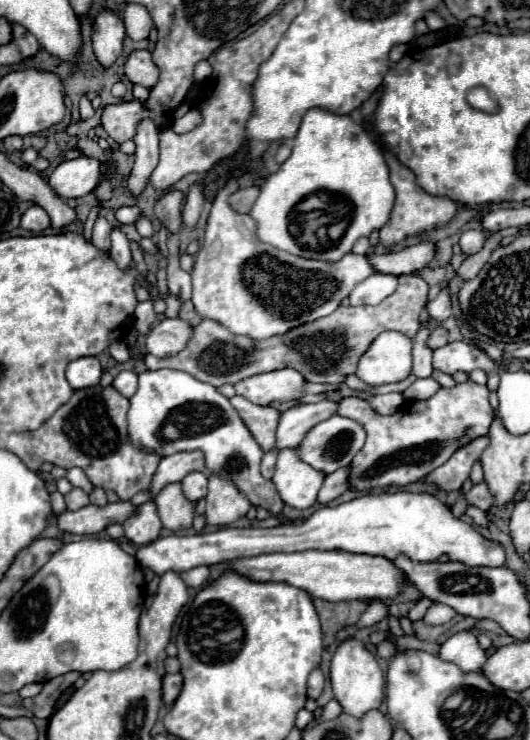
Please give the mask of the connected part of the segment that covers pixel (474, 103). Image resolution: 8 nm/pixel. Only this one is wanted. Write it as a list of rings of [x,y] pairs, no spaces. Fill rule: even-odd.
[[[473,87],[469,93],[467,93],[467,103],[473,107],[473,109],[479,109],[479,111],[485,111],[485,113],[495,113],[499,107],[497,107],[497,101],[491,97],[491,93],[485,89],[485,87]]]

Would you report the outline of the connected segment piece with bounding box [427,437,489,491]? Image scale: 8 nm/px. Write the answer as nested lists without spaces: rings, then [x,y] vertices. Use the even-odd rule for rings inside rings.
[[[489,437],[473,439],[473,443],[457,449],[451,455],[451,459],[447,463],[443,463],[441,467],[437,467],[431,475],[427,475],[427,479],[445,491],[461,489],[461,485],[469,479],[473,463],[479,461],[479,457],[487,445],[489,445]]]

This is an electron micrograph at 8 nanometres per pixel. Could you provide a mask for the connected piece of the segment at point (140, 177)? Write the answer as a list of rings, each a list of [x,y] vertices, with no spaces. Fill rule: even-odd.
[[[143,119],[135,131],[135,165],[129,177],[129,189],[139,195],[159,161],[159,129],[151,119]]]

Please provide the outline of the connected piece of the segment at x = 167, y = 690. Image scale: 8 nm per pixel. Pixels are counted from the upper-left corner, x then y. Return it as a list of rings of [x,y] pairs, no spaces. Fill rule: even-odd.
[[[181,673],[165,675],[165,679],[163,679],[163,703],[173,705],[177,695],[181,693],[181,687],[183,687],[183,675]]]

